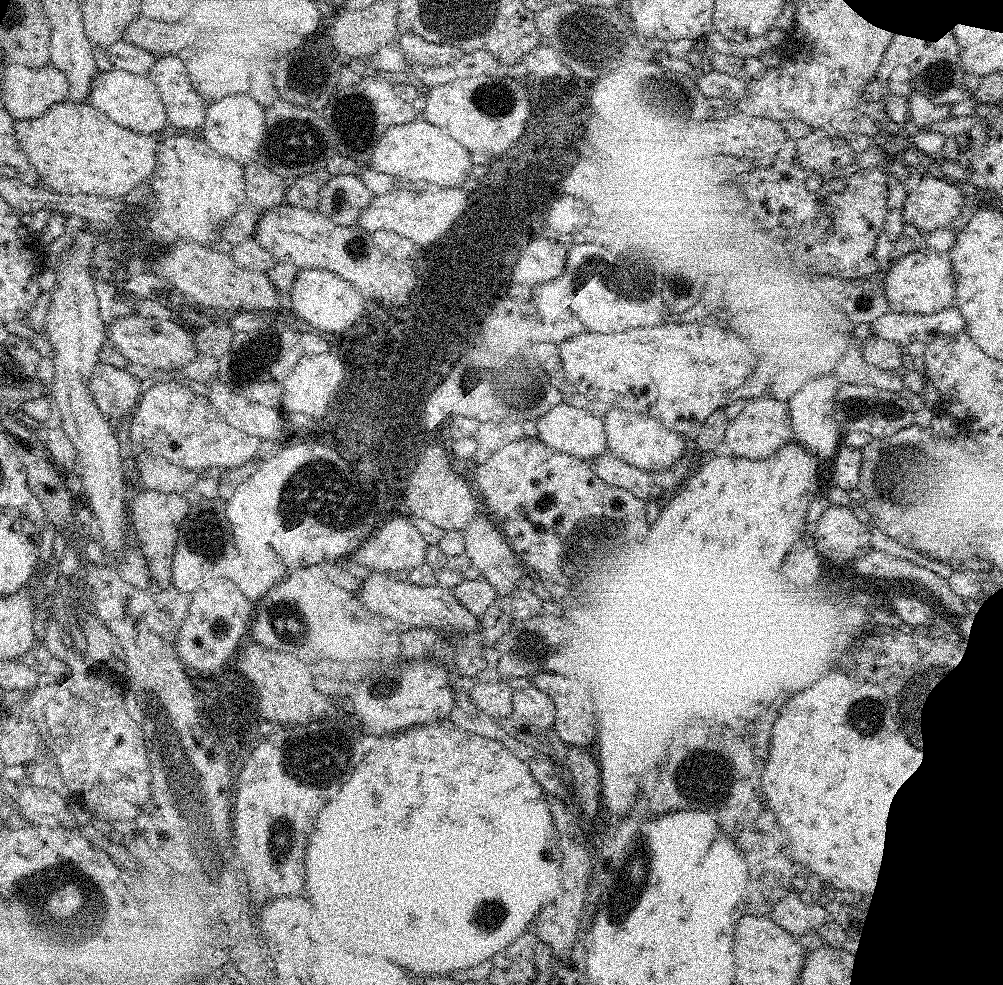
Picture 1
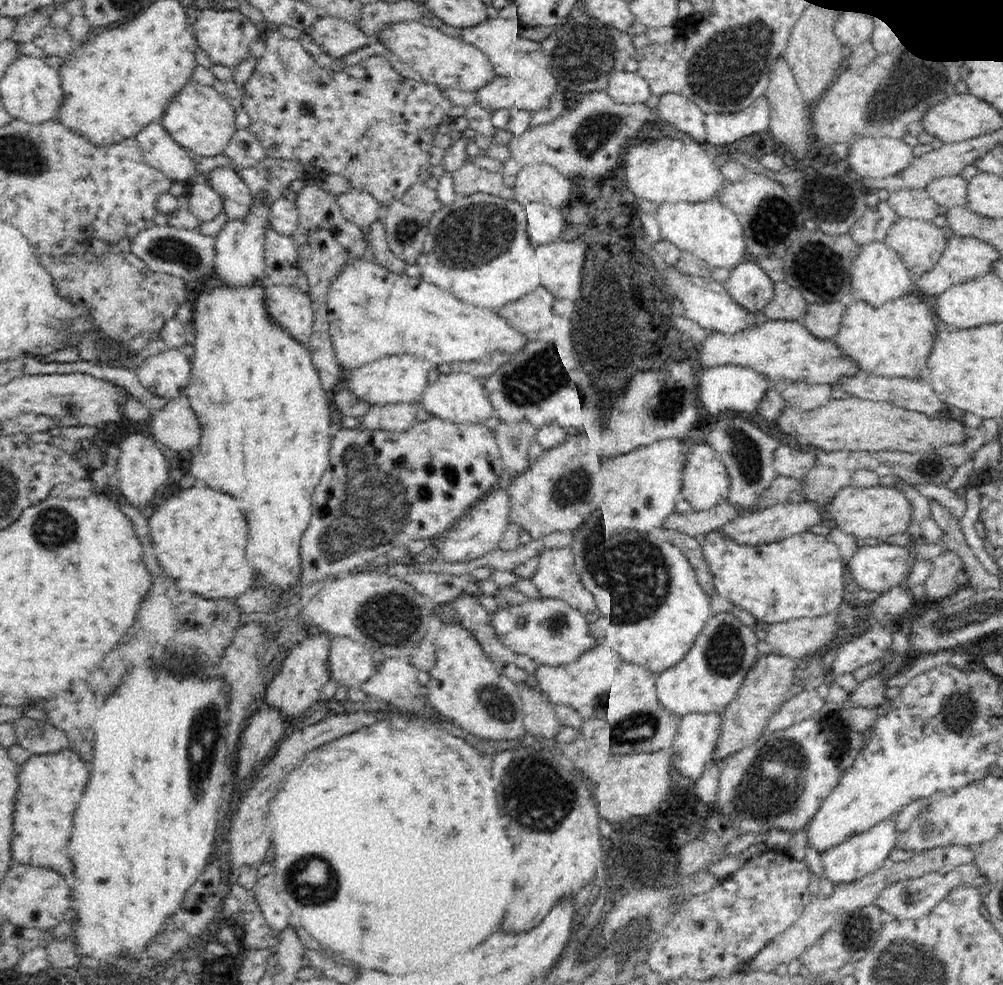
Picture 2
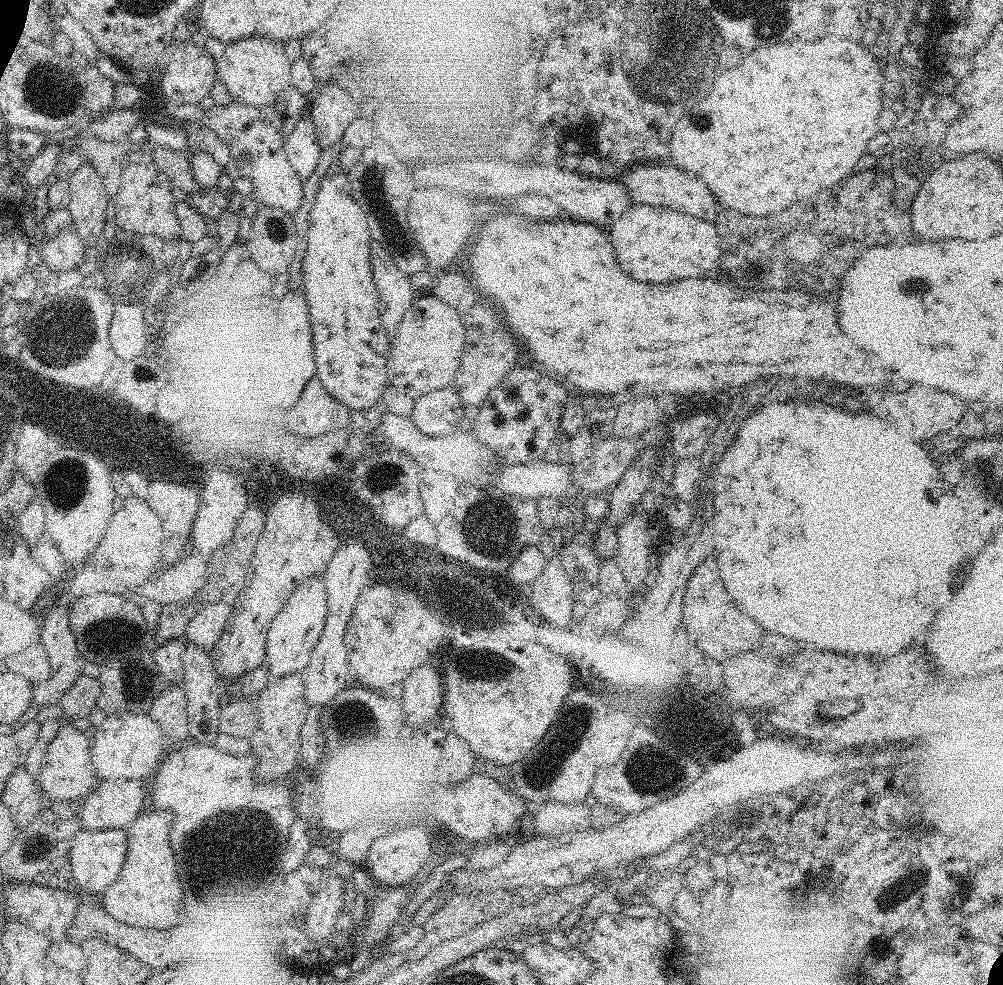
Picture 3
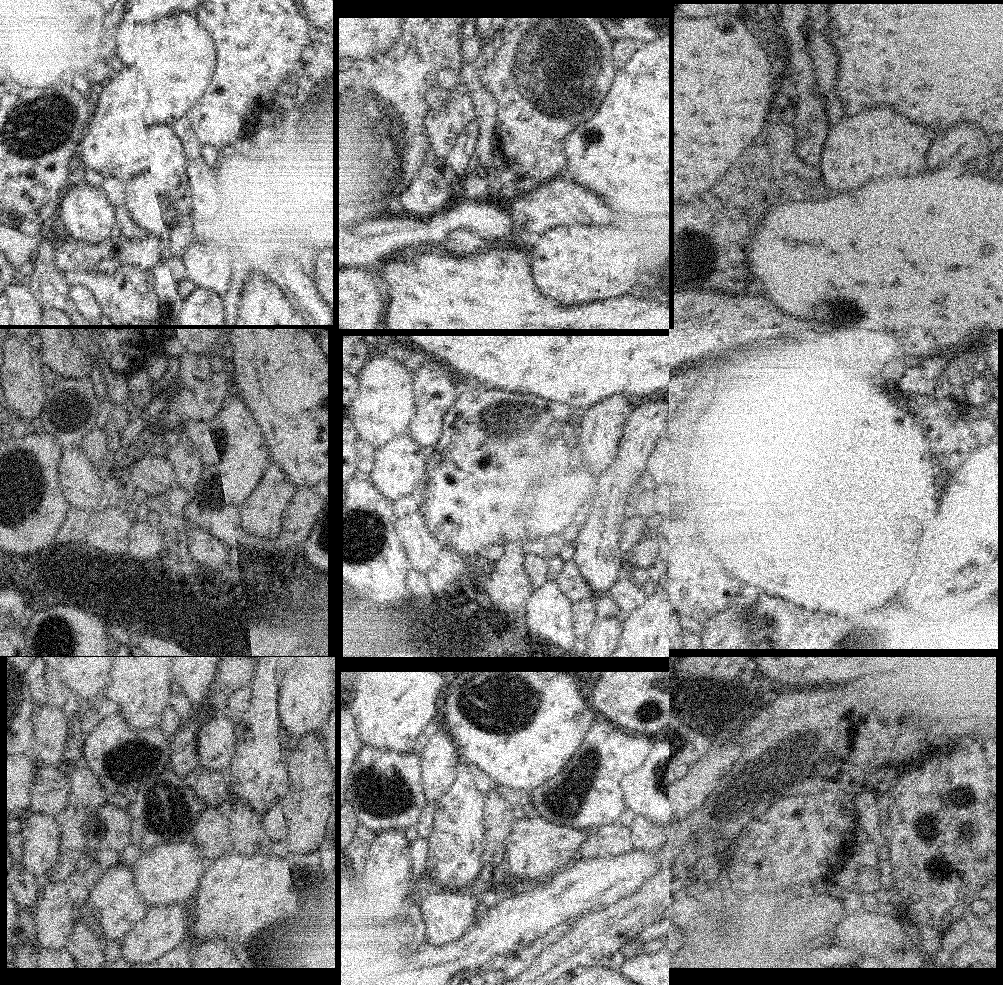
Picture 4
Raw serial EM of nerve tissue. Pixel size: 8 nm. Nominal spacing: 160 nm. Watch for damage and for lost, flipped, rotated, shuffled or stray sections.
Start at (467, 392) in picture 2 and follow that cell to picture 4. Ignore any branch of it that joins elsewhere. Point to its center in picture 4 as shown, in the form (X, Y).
(400, 466)

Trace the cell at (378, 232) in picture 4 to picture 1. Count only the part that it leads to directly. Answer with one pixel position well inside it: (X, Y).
(811, 409)

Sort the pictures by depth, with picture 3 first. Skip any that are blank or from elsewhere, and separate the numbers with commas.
3, 4, 1, 2

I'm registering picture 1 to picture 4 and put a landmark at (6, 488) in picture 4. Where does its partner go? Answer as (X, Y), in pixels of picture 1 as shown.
(664, 93)

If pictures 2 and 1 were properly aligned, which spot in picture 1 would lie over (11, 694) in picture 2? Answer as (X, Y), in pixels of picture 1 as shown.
(839, 877)

